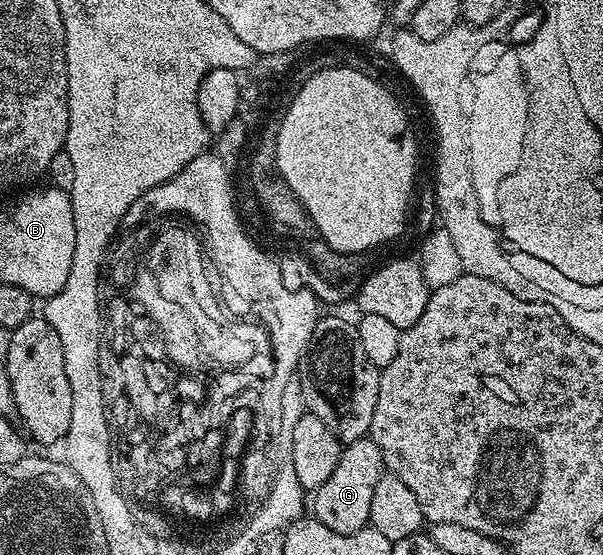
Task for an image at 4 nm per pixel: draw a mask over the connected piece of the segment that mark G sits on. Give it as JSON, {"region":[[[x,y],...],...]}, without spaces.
{"region":[[[369,437],[346,444],[340,450],[337,469],[329,476],[329,481],[313,492],[315,511],[313,518],[333,529],[333,533],[357,533],[368,526],[373,509],[373,492],[377,490],[377,481],[385,474],[381,449]]]}

